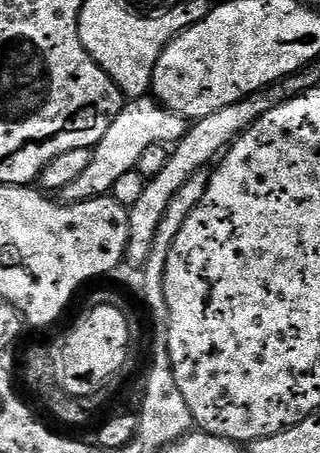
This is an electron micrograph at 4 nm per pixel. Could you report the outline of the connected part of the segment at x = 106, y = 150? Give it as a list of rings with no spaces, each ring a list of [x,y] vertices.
[[[134,98],[123,103],[120,114],[116,114],[112,126],[108,126],[108,134],[104,134],[104,138],[100,138],[100,142],[94,145],[92,162],[88,162],[88,167],[81,172],[80,178],[68,182],[68,186],[60,194],[61,199],[67,204],[79,204],[113,193],[116,181],[123,174],[135,171],[148,146],[173,146],[182,139],[187,127],[188,122],[183,116],[169,112],[153,98]]]

